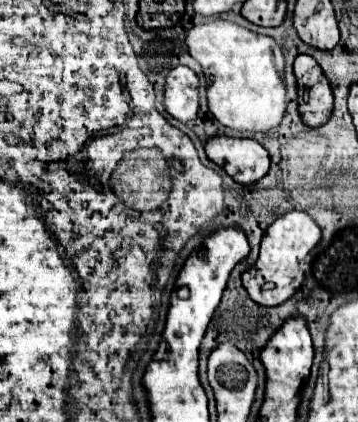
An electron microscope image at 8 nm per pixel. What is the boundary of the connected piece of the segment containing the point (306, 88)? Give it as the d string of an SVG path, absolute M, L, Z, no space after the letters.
M298 55L294 61L294 73L298 81L298 109L302 121L310 127L324 125L334 107L332 87L316 59L310 55Z

